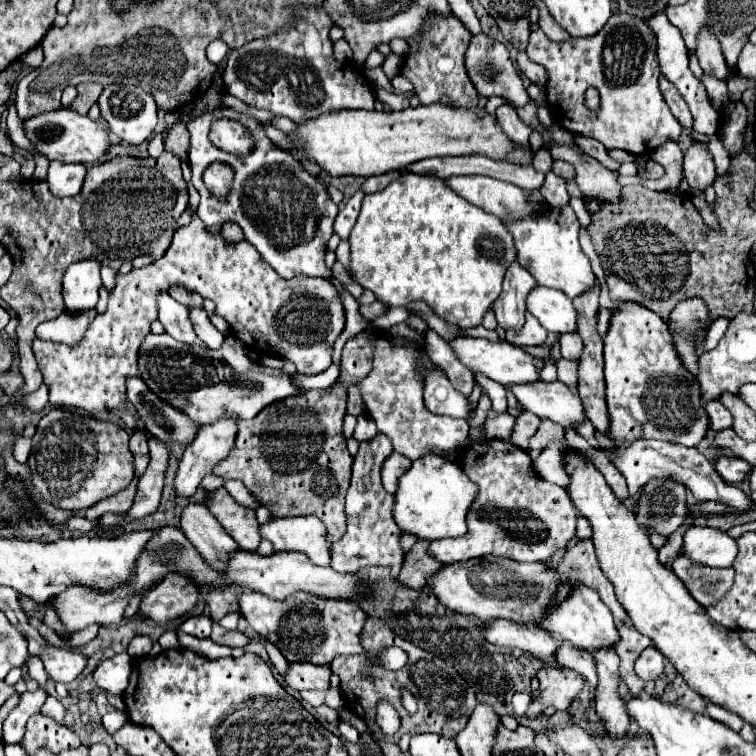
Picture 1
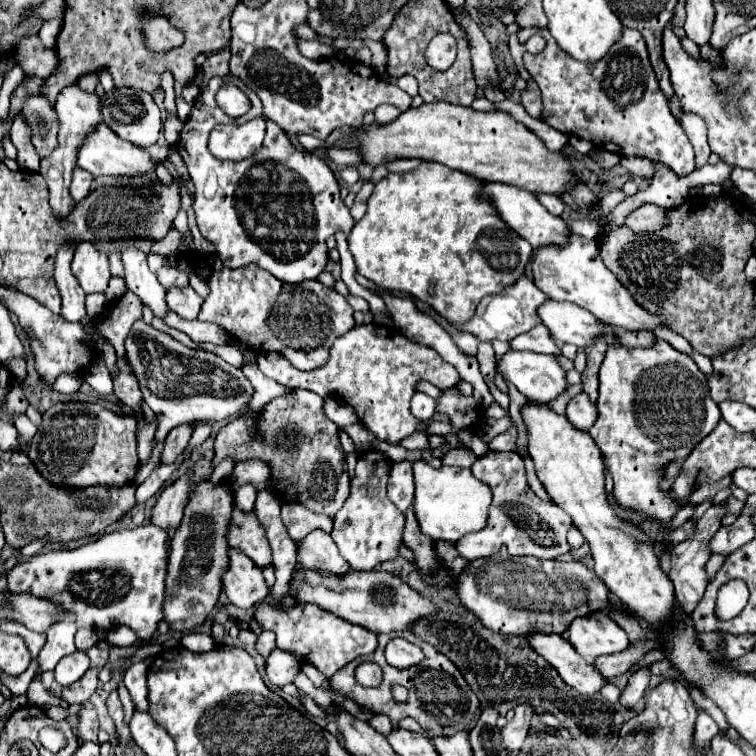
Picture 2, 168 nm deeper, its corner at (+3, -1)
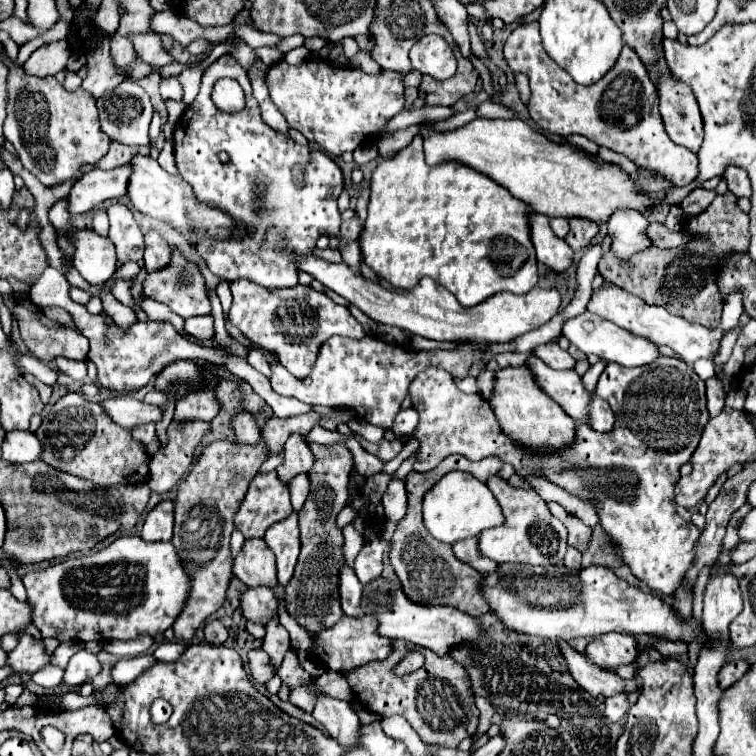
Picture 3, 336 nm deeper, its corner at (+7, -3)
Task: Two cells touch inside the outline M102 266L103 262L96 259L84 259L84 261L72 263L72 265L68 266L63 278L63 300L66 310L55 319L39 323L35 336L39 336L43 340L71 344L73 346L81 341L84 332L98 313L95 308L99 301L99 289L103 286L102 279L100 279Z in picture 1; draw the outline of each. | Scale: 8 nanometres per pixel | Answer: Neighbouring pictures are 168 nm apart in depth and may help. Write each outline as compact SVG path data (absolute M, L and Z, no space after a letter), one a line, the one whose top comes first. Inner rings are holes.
M84 259L72 263L64 272L63 295L65 309L71 314L96 308L99 301L99 289L102 288L100 269L103 262L96 259Z
M95 308L82 310L77 314L71 314L65 310L59 317L39 323L35 336L39 336L43 340L75 346L75 343L81 341L84 332L88 329L92 320L96 318L97 313Z

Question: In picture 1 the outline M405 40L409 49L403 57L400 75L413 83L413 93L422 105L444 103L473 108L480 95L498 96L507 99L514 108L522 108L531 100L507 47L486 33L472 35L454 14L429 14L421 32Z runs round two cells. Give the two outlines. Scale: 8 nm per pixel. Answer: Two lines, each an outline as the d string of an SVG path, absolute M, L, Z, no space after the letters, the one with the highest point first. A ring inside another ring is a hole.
M429 14L421 32L406 40L408 53L403 57L400 75L413 83L413 93L422 105L444 103L456 108L478 105L479 94L465 67L465 55L472 33L454 14Z
M480 32L478 35L472 36L465 55L465 67L468 77L480 96L486 98L498 96L507 99L509 104L512 104L514 108L522 108L531 100L527 89L524 88L524 83L522 83L523 80L520 72L511 61L507 47L501 41L490 38L486 33Z

